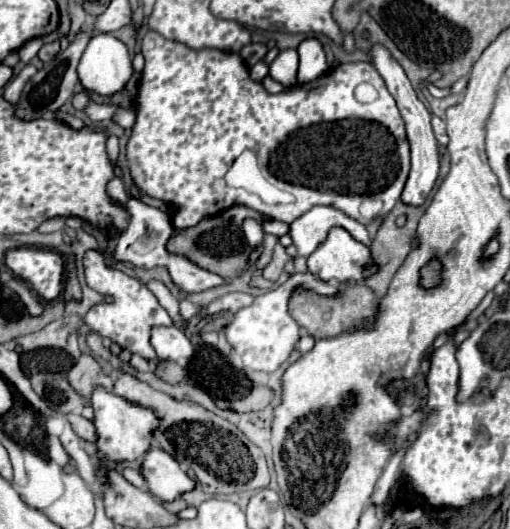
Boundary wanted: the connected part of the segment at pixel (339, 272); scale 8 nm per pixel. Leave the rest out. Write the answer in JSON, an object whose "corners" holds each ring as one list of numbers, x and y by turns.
{"corners":[[333,227,327,239,309,255,307,265,313,275,319,275,323,281,337,279,363,281,369,275,367,263,371,261,369,247,353,239,343,227]]}

